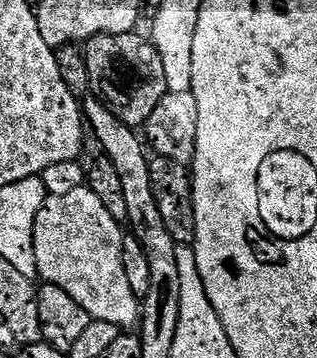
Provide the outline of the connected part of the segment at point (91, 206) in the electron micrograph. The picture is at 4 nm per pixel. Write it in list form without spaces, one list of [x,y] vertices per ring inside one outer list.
[[[82,186],[70,192],[69,194],[52,196],[46,195],[43,206],[39,210],[39,214],[35,218],[35,262],[37,263],[37,276],[46,284],[54,284],[63,290],[67,290],[67,294],[71,294],[71,298],[75,298],[75,302],[79,302],[79,306],[83,306],[83,310],[87,310],[87,314],[93,320],[102,320],[105,323],[115,323],[121,330],[129,330],[129,328],[138,323],[142,319],[142,301],[137,296],[135,290],[131,288],[131,282],[128,281],[127,270],[124,269],[123,242],[126,233],[121,232],[121,228],[117,225],[114,209],[109,208],[103,198],[99,198],[99,194],[95,194],[92,188]]]

